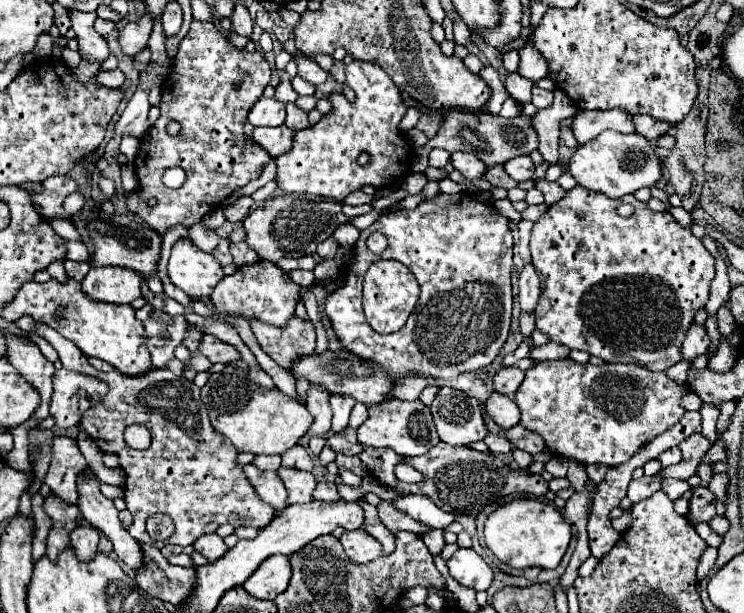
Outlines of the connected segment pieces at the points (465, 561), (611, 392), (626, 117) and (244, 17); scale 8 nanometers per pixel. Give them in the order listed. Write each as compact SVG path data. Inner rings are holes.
M458 548L448 562L448 568L454 580L474 590L488 590L494 578L492 568L472 548Z
M562 358L536 362L528 368L514 400L522 412L520 424L538 432L546 440L548 450L586 466L618 466L684 416L686 410L680 406L680 398L688 392L688 384L638 364L594 366Z
M612 108L612 110L582 110L574 118L572 132L578 140L578 144L586 144L592 138L596 138L604 130L616 130L622 134L632 134L636 132L634 128L634 116Z
M238 4L238 6L234 8L234 14L232 14L230 20L232 20L232 28L234 28L236 34L240 34L240 36L250 36L250 34L252 34L254 22L252 22L246 6Z

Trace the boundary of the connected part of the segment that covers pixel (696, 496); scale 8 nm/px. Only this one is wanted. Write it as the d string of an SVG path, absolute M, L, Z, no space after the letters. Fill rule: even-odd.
M704 486L694 488L690 498L690 512L686 518L694 524L694 522L708 522L714 516L716 516L716 496Z

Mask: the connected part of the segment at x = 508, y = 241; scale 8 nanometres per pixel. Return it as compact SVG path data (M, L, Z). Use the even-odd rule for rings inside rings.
M466 192L460 194L438 194L432 200L422 202L414 210L384 212L370 228L362 230L360 240L354 246L354 262L346 268L346 284L332 292L324 302L324 312L330 316L340 344L360 358L380 362L390 376L396 380L410 372L420 372L432 378L452 380L462 372L472 372L488 366L504 346L510 332L513 294L511 275L513 263L514 238L508 218L498 214L494 208L470 198ZM372 232L380 232L388 238L388 248L382 254L372 254L366 248L366 238ZM378 258L398 260L406 264L416 276L422 294L418 300L418 316L410 316L402 330L394 334L378 334L366 322L362 310L362 282L370 264Z

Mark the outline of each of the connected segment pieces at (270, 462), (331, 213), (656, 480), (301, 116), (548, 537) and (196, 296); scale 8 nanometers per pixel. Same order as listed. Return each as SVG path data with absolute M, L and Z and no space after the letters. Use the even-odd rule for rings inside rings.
M256 456L254 458L254 466L260 470L278 470L280 468L280 456Z
M274 196L270 200L266 200L262 204L262 208L252 210L246 218L244 218L244 228L246 228L246 242L258 252L258 256L262 260L270 260L270 262L278 262L280 258L302 258L308 254L316 252L316 246L320 242L324 242L326 238L330 238L334 234L334 230L342 224L348 224L350 218L342 212L342 204L340 202L332 202L332 200L304 200L304 198L294 198L294 196Z
M656 474L656 476L642 476L638 480L632 480L630 488L628 488L628 498L632 502L646 500L648 496L652 496L654 492L660 490L660 484L662 484L662 476L660 474Z
M296 102L286 104L286 112L288 112L288 114L286 114L286 122L284 122L284 124L288 124L290 128L294 128L296 132L312 126L310 120L308 120L308 112L304 112Z
M516 498L488 516L484 536L494 556L512 568L556 568L570 542L570 524L556 508L538 498Z
M182 238L172 246L168 276L174 286L196 302L210 296L214 286L224 278L224 270L212 254L202 252L190 240Z

